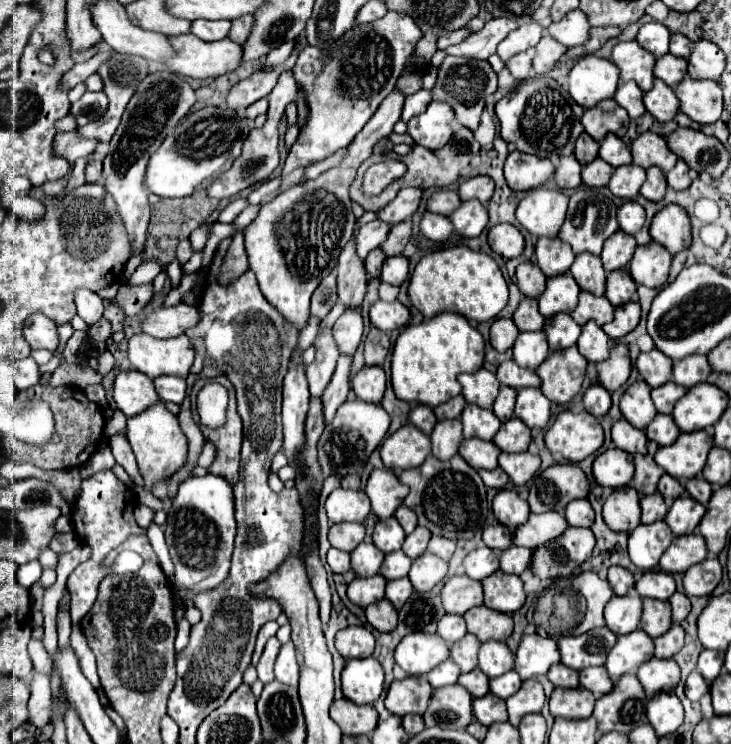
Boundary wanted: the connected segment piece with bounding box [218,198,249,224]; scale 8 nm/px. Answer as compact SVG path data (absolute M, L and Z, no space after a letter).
M239 198L231 202L225 207L218 216L218 221L221 223L232 223L234 219L248 206L247 198Z

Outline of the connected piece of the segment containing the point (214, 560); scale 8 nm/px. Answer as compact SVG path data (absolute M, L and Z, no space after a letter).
M214 474L192 476L184 480L178 494L172 500L166 524L166 544L170 558L176 566L174 586L178 598L186 604L188 596L198 596L218 588L230 572L230 558L234 550L236 520L234 520L234 496L232 486Z

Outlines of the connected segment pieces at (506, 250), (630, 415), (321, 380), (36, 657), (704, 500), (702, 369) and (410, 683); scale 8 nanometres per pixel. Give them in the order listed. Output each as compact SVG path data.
M498 224L490 228L488 244L496 254L504 258L516 258L524 250L524 236L512 224Z
M636 380L626 388L620 398L622 416L638 430L644 430L656 416L656 408L652 408L650 386L642 380Z
M326 330L316 338L316 360L308 366L308 384L310 384L310 394L314 398L320 398L326 386L330 384L334 370L336 370L336 344L332 344L332 332Z
M32 638L30 644L28 644L28 652L30 652L30 658L32 658L32 662L34 662L34 670L36 670L36 672L42 672L42 674L46 674L46 676L52 676L52 660L50 660L50 656L46 654L42 642Z
M700 476L700 478L690 478L688 482L686 482L686 492L694 498L694 500L698 500L700 504L704 504L704 506L708 506L708 500L710 500L710 496L712 496L712 488L710 488L710 484Z
M692 354L692 356L686 356L686 358L674 362L672 378L676 384L680 384L684 388L692 388L700 382L706 382L710 372L712 372L712 368L708 364L708 358L700 356L700 354Z
M408 676L392 682L386 694L386 708L396 716L424 714L432 696L432 686L424 676Z

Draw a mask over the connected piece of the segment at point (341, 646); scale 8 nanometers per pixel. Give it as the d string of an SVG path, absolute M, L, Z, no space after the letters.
M348 626L336 634L336 650L344 658L368 658L374 652L374 636L364 626Z

